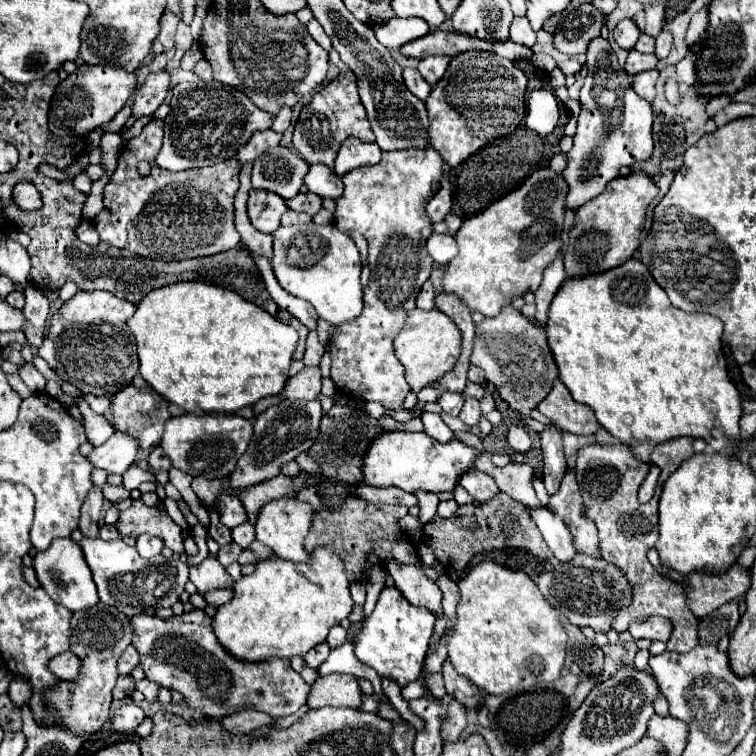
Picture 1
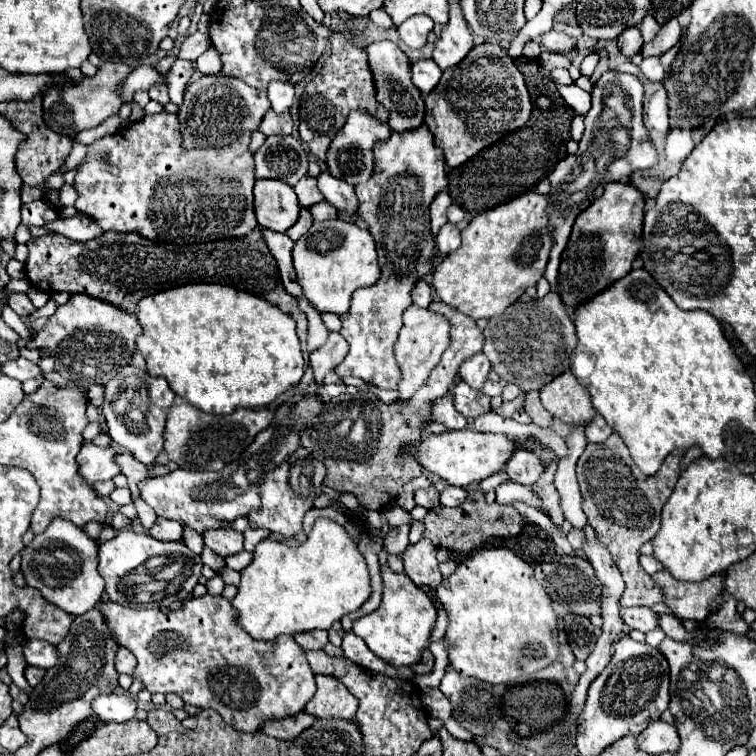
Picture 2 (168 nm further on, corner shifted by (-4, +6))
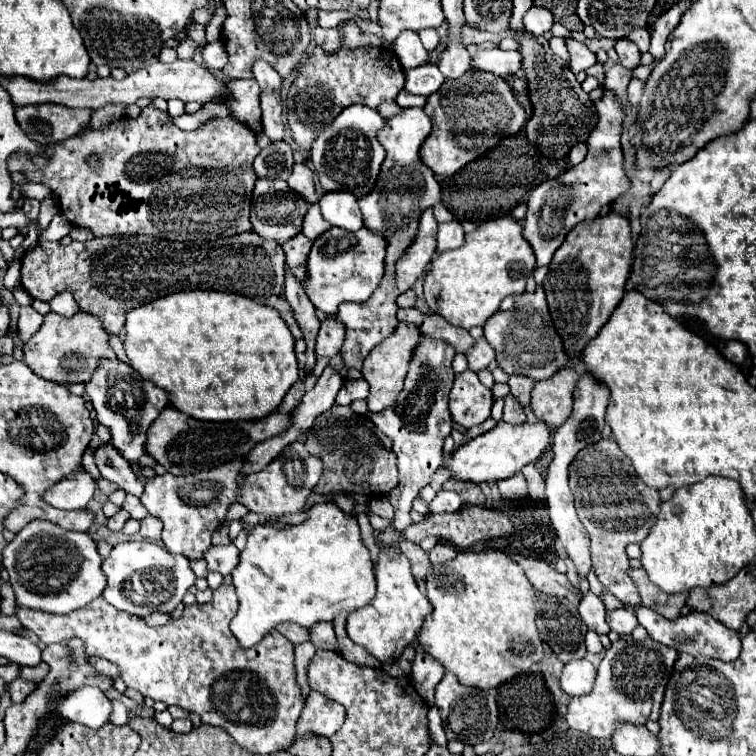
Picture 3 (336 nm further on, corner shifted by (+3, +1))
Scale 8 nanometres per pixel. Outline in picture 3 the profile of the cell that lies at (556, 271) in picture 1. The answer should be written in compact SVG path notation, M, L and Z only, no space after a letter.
M604 89L602 97L594 101L598 109L598 123L594 131L590 133L590 139L586 139L588 153L582 163L568 169L558 179L548 179L540 183L528 197L528 213L524 219L524 237L532 245L536 253L536 265L550 265L554 251L562 245L566 233L584 219L594 219L602 207L610 205L614 199L618 199L628 187L630 179L624 171L624 155L620 145L622 125L626 119L624 105L616 99L614 91Z

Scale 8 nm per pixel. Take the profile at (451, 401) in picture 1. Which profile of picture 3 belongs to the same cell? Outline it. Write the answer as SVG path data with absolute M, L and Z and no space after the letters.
M464 371L456 375L454 387L448 395L448 409L454 423L470 429L472 425L482 423L492 409L492 393L486 389L474 371Z

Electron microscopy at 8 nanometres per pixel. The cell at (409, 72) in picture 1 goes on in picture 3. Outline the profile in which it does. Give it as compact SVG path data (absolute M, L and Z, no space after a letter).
M422 65L406 71L406 85L404 89L414 93L414 95L430 95L440 89L444 83L444 75L438 71L436 65Z

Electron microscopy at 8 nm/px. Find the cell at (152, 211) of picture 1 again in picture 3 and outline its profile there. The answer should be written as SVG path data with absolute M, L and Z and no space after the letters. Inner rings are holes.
M150 105L140 111L138 119L122 117L102 129L86 131L82 137L70 137L62 143L54 143L44 153L48 153L52 161L42 171L24 157L26 153L16 153L10 157L8 169L22 171L32 183L48 185L66 219L72 225L90 229L96 237L144 233L170 241L194 241L222 239L252 229L248 221L250 195L256 181L252 161L260 153L260 147L256 145L254 131L230 117L208 121L196 131L182 131L168 123L168 113L162 113ZM90 153L98 153L102 157L96 169L86 163Z

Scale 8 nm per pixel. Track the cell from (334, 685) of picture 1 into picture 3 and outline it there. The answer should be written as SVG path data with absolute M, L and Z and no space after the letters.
M310 691L306 697L306 707L298 719L298 733L316 733L322 737L332 737L344 721L344 707L336 701L326 699L318 691Z

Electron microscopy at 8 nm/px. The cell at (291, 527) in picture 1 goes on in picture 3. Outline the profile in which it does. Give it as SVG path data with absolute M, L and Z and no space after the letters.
M296 441L286 447L264 471L248 475L240 485L240 501L248 511L266 515L266 517L284 517L286 513L298 513L304 509L314 485L322 477L322 461L306 451L306 447Z

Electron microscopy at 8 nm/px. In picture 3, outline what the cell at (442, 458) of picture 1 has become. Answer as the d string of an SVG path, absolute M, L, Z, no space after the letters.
M500 421L492 431L486 431L460 447L456 447L450 457L446 459L446 469L452 477L470 483L494 483L500 479L508 479L516 475L526 463L534 463L542 451L550 445L550 429L544 423L522 423L522 425L508 425Z

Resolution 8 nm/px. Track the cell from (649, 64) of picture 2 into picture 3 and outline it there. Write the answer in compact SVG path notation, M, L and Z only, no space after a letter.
M632 77L630 85L628 85L628 101L630 101L634 107L638 107L638 103L640 103L640 97L642 97L642 87L644 87L644 81L640 81L640 79Z

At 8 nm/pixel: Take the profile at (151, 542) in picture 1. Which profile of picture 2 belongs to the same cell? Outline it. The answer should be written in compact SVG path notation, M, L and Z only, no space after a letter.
M157 518L155 524L151 526L149 534L157 540L165 540L165 542L171 542L171 540L181 540L181 534L183 534L183 526L179 522L173 522L173 520L165 520L165 518Z

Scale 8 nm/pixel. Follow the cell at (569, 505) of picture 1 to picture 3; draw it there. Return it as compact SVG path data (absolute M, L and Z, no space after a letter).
M602 591L602 595L600 595L600 599L602 599L602 603L604 603L604 607L606 607L606 613L610 613L610 611L614 611L614 609L622 609L622 607L632 611L634 613L634 607L631 605L624 605L620 599L616 599L614 595L610 595L610 591Z

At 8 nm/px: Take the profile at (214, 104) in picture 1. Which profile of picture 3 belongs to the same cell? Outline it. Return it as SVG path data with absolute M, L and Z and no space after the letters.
M238 79L228 81L230 99L226 99L226 107L234 121L244 123L252 131L260 133L260 87L254 79Z

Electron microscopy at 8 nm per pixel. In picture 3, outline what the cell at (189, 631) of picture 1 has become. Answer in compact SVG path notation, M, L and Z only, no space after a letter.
M222 583L214 591L214 597L210 603L186 605L181 617L158 629L150 627L142 617L134 617L126 611L118 611L102 597L94 599L90 605L70 615L48 615L42 611L20 609L16 611L16 617L26 629L34 631L38 639L46 645L58 643L70 637L80 637L90 657L104 657L120 667L120 677L124 679L126 687L132 687L140 691L144 697L150 697L154 701L162 701L168 705L182 707L186 711L198 713L202 717L202 723L224 729L240 747L252 753L268 755L274 751L286 751L294 741L296 721L306 703L300 691L300 685L296 681L294 645L274 629L262 639L262 643L258 643L256 647L244 649L228 627L236 611L238 611L238 597L236 597L234 585Z

